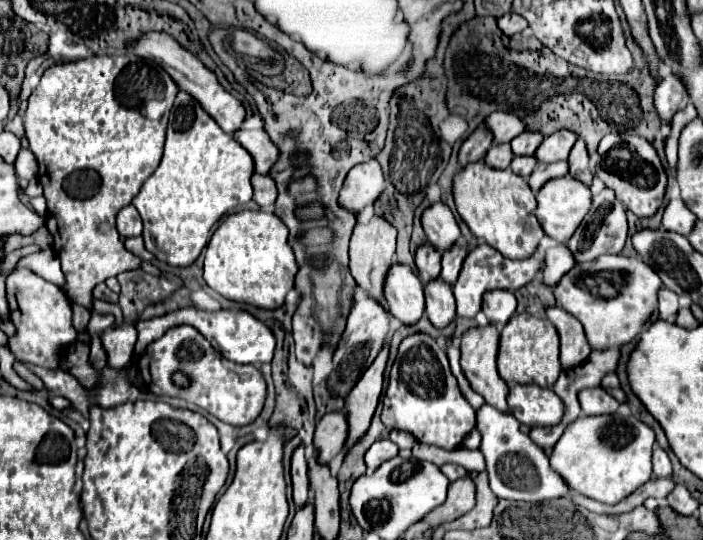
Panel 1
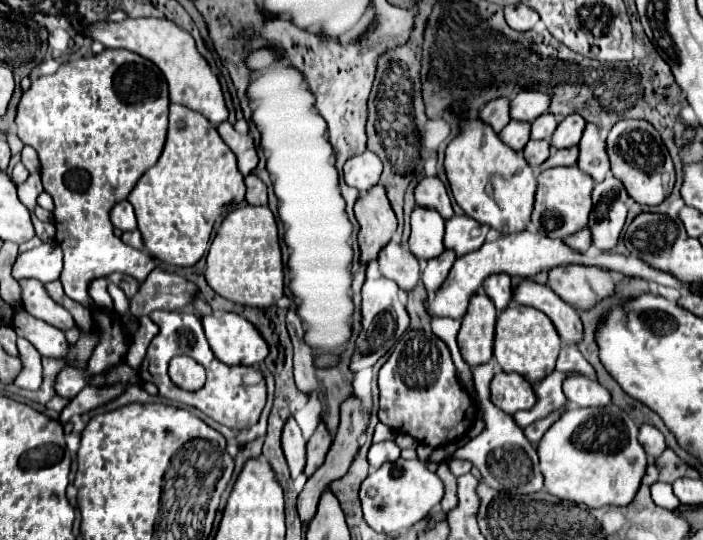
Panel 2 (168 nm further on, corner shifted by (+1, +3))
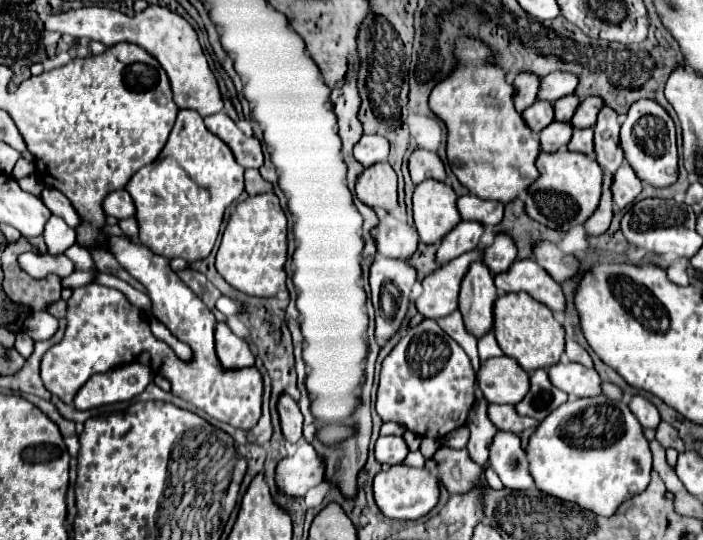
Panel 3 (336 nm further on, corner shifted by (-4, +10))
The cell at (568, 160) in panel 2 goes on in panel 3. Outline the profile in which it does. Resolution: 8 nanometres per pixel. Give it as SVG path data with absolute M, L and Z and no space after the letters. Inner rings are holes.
M574 129L574 135L572 135L572 141L568 143L568 149L590 155L592 153L592 135L594 135L594 129Z

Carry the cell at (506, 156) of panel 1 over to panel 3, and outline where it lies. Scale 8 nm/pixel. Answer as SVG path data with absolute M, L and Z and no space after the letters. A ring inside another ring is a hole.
M536 101L522 113L522 117L534 133L540 133L544 127L548 127L554 121L554 107L550 101Z

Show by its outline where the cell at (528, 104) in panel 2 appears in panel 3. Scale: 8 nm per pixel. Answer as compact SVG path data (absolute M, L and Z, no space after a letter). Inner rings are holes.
M566 71L550 73L542 79L538 99L546 99L546 101L554 103L556 99L560 99L564 95L574 93L576 87L578 87L578 77L574 77L574 73L566 73Z

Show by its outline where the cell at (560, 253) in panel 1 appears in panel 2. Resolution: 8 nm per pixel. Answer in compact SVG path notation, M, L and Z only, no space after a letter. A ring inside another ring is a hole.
M583 228L581 232L573 234L573 236L567 236L563 238L565 244L569 244L569 248L575 248L575 252L587 252L589 246L591 246L591 232L587 228Z

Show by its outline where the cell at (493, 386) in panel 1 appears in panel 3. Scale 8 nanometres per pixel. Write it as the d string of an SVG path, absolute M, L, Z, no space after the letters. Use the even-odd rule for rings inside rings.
M474 261L460 285L458 309L464 317L466 329L474 337L482 337L494 325L494 301L498 297L494 275L484 261Z

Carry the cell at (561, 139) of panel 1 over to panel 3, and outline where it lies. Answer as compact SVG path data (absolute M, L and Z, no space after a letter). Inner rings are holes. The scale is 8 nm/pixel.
M586 97L580 105L578 105L578 109L576 109L576 113L574 113L574 117L572 117L572 127L574 129L586 129L586 127L594 127L596 125L596 117L598 117L598 111L604 107L604 101L600 99L600 97Z

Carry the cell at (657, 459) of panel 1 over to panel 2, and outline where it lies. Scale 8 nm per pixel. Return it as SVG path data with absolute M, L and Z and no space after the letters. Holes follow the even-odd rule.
M643 424L639 430L641 430L639 432L639 442L643 444L647 456L651 456L651 458L661 456L661 452L667 448L665 440L663 440L663 434L657 428L647 426L647 424Z

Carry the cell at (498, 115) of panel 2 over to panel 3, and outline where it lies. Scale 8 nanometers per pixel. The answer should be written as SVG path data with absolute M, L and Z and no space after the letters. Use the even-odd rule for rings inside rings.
M520 73L514 79L514 87L516 87L514 103L518 113L522 113L526 107L530 107L536 101L540 89L540 77L534 73Z

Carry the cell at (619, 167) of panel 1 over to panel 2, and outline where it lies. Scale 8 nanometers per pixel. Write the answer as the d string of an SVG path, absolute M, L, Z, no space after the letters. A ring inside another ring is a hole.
M621 120L607 136L607 156L613 176L623 182L629 196L645 206L661 204L673 190L675 170L659 132L645 120Z

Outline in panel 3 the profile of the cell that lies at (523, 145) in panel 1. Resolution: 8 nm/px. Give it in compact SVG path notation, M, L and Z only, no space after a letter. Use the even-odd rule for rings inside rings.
M576 95L560 97L560 99L554 103L554 115L556 115L556 121L570 121L578 105L580 105L580 99L578 99Z

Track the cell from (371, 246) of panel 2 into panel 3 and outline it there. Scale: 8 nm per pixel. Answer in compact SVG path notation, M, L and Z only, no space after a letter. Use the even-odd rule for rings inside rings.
M382 161L378 165L364 167L364 171L356 179L356 195L372 209L376 207L384 211L396 209L398 207L396 173L390 167L390 163Z

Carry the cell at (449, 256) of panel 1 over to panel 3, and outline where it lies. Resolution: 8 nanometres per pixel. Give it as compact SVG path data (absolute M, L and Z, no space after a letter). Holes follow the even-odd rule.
M474 195L460 197L458 209L462 219L480 221L482 225L498 225L504 213L504 205L498 205L498 201L482 201L480 197Z

